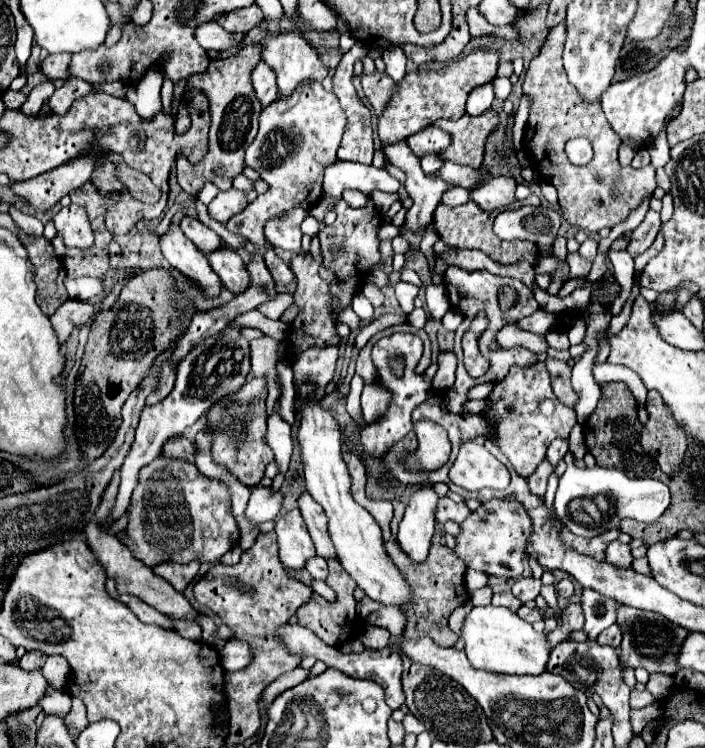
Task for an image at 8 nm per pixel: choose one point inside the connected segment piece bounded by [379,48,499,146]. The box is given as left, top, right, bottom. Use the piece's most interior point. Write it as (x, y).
(423, 96)

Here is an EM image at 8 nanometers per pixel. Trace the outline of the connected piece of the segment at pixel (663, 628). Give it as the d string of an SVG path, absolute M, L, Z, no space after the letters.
M619 606L617 610L617 624L623 630L623 654L621 654L621 668L643 668L647 672L661 672L667 676L673 676L677 672L675 668L675 656L679 654L679 648L683 646L683 640L687 638L687 630L679 628L679 624L671 624L667 618L655 614L637 610L631 606Z

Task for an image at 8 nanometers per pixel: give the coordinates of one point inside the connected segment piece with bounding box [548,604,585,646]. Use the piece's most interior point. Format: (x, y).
(572, 618)

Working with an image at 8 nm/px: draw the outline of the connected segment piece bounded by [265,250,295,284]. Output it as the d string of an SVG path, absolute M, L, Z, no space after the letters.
M273 250L265 252L265 264L267 264L267 268L269 268L269 272L273 274L275 280L279 280L279 282L283 282L283 284L295 280L295 274L291 272L289 264L283 262L281 258L277 258L277 254L275 254Z

